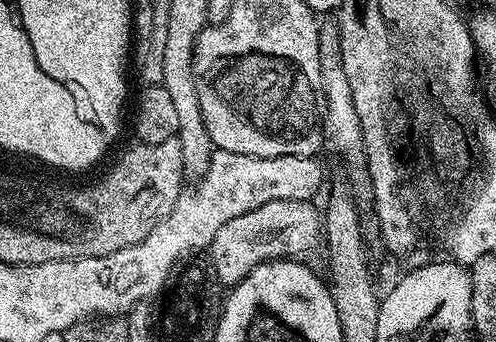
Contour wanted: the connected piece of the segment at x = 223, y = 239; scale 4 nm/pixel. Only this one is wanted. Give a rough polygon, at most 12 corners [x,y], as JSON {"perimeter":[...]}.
{"perimeter":[[311,200],[265,202],[209,249],[220,285],[302,257],[324,231]]}

